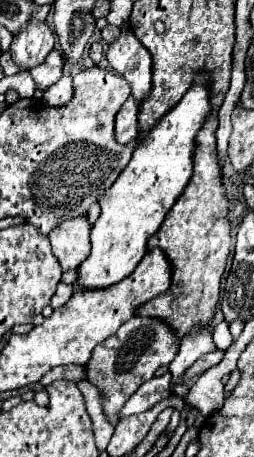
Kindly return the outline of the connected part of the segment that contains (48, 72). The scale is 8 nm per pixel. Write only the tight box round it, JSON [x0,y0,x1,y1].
[30,50,64,92]

